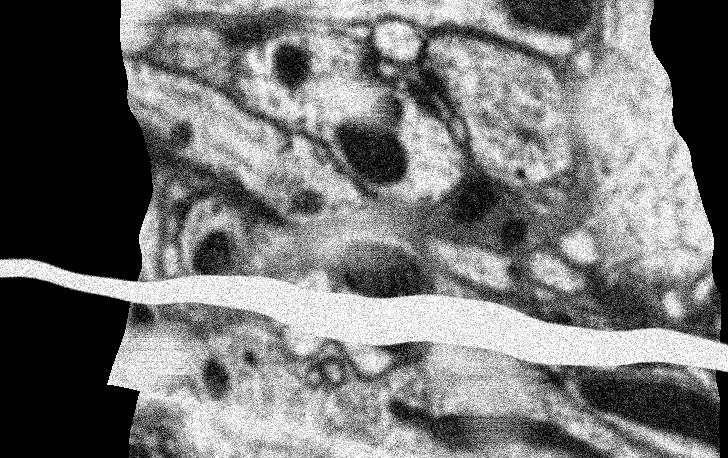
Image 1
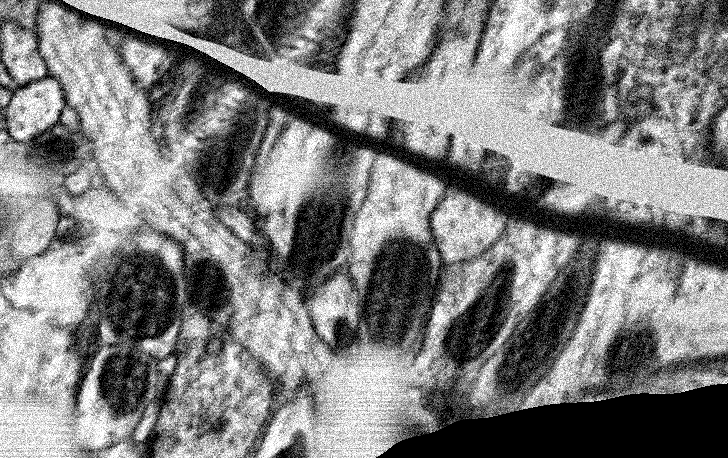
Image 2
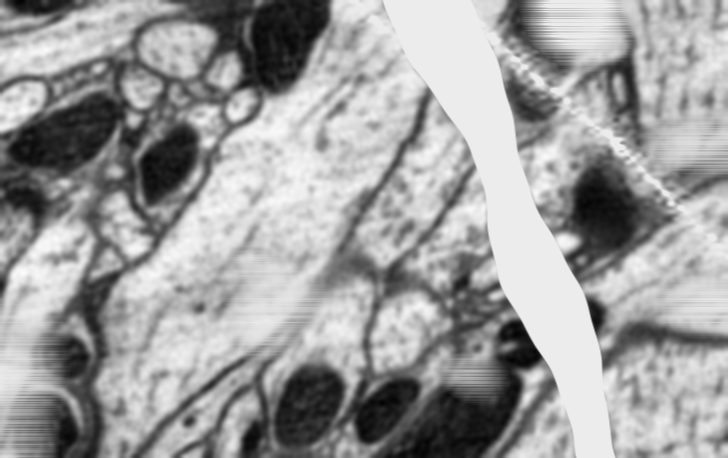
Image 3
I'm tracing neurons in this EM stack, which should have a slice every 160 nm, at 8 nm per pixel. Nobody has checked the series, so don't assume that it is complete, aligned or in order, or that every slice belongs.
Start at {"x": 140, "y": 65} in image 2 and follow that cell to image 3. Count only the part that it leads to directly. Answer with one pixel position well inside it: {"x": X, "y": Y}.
{"x": 141, "y": 88}

